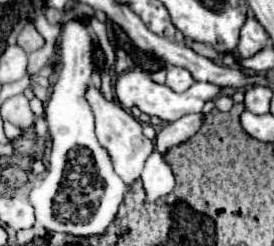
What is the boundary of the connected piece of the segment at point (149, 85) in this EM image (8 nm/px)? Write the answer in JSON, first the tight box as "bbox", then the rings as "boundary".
{"bbox":[115,68,221,122],"boundary":[[[133,68],[133,70],[127,70],[123,74],[117,76],[117,82],[115,82],[115,94],[117,94],[117,100],[119,104],[125,108],[125,110],[131,110],[133,106],[139,108],[141,112],[149,114],[149,116],[159,116],[161,120],[165,122],[175,122],[179,120],[181,116],[187,116],[187,114],[195,114],[195,112],[201,112],[203,104],[207,100],[213,100],[217,96],[221,88],[217,88],[215,84],[209,84],[209,82],[195,82],[189,90],[185,92],[175,92],[171,90],[169,86],[165,84],[157,84],[151,80],[151,74],[141,70],[141,68]]]}

